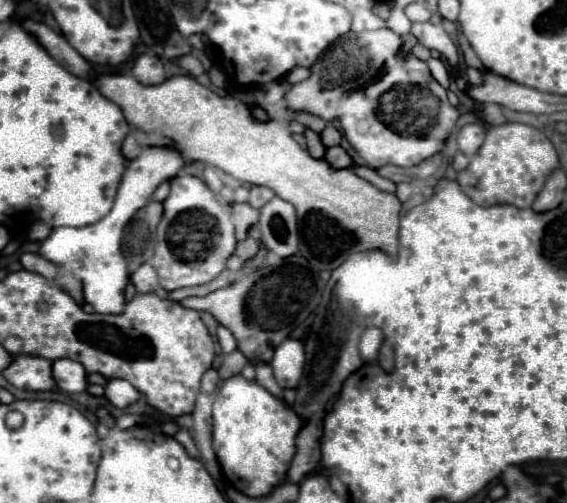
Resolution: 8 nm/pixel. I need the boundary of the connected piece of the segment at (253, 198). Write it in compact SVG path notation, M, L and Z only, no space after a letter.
M251 187L251 195L249 195L249 205L253 209L261 209L269 199L273 197L273 191L267 187Z

